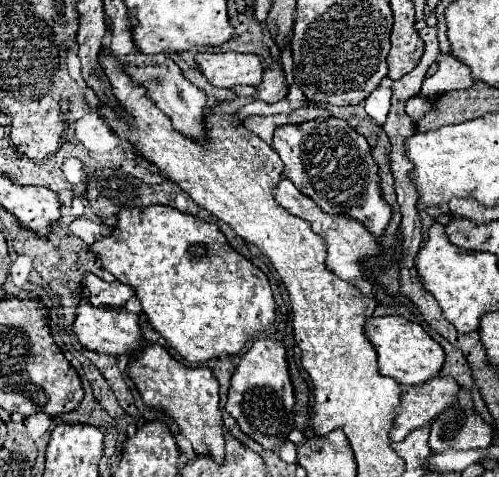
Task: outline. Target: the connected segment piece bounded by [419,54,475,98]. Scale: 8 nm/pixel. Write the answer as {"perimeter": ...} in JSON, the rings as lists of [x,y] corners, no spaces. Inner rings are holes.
{"perimeter":[[[439,54],[437,64],[439,64],[439,70],[431,78],[423,80],[423,86],[419,92],[423,98],[435,98],[437,94],[444,92],[467,89],[475,83],[469,67],[455,60],[453,56]]]}

